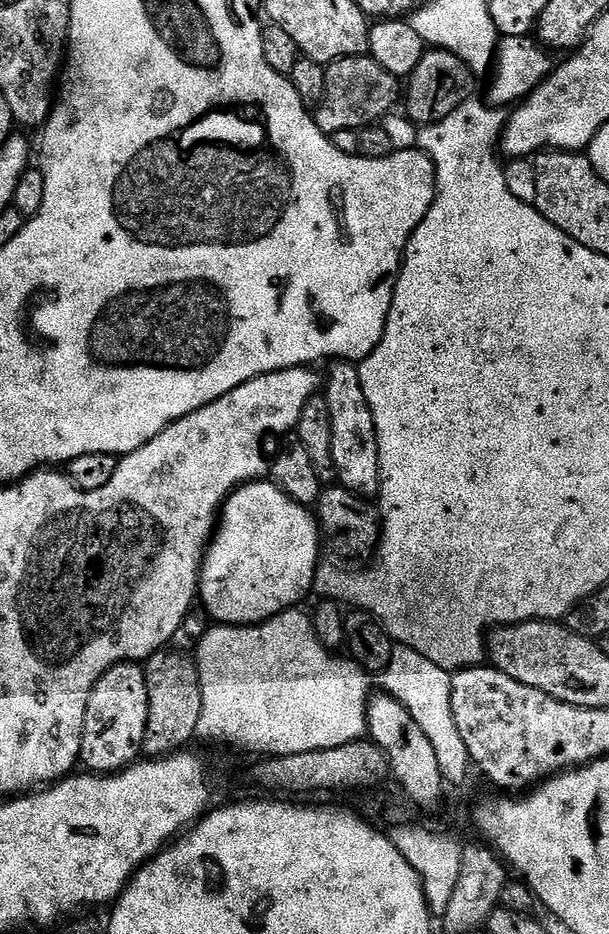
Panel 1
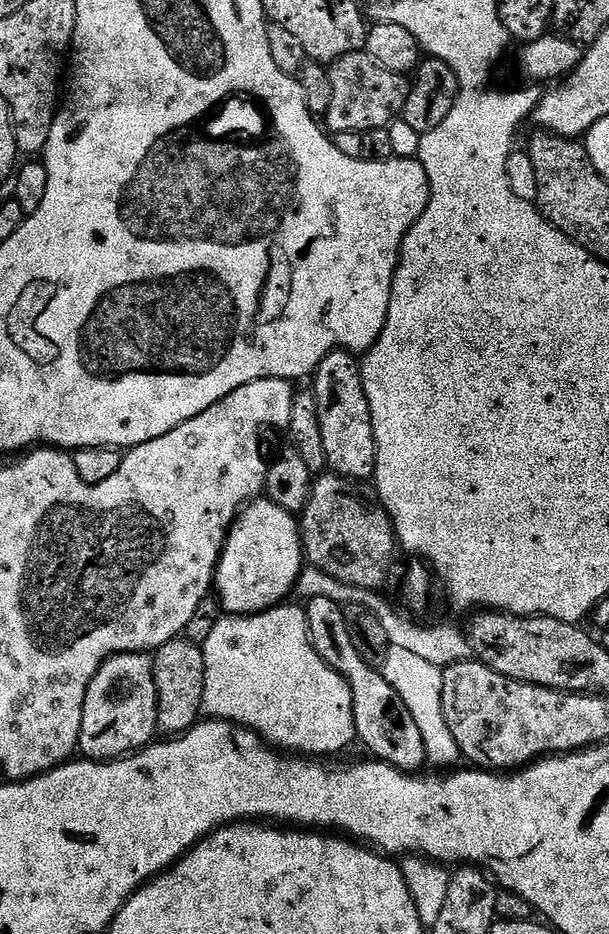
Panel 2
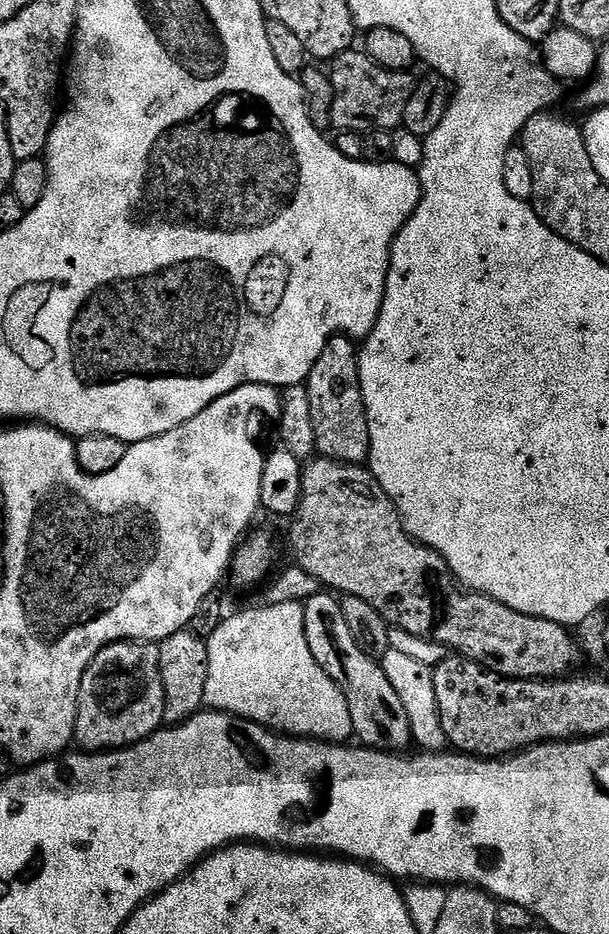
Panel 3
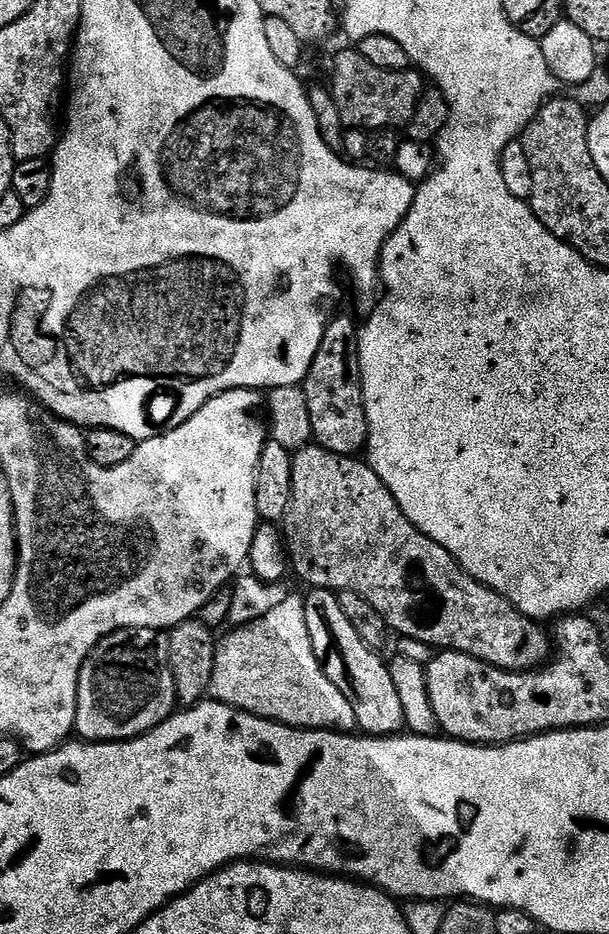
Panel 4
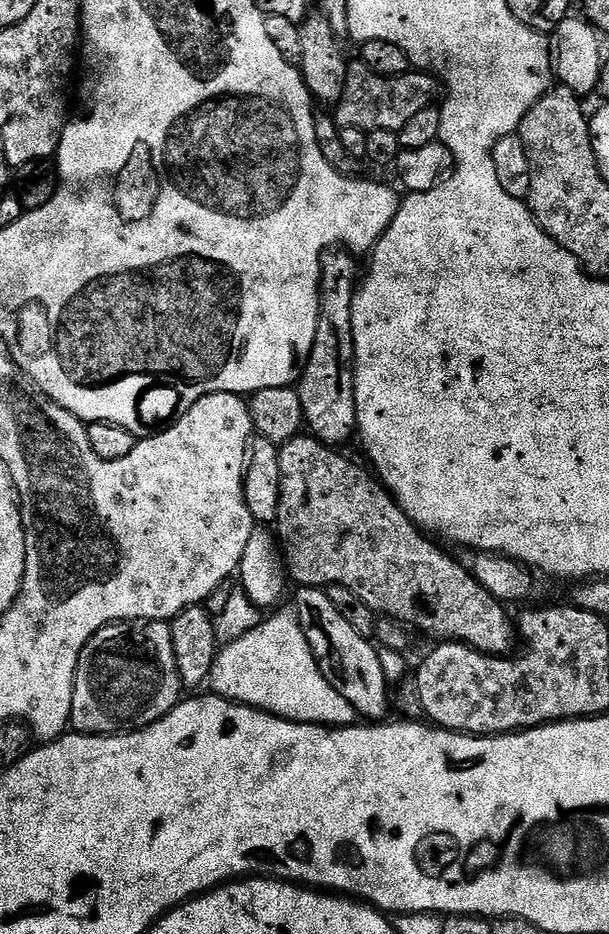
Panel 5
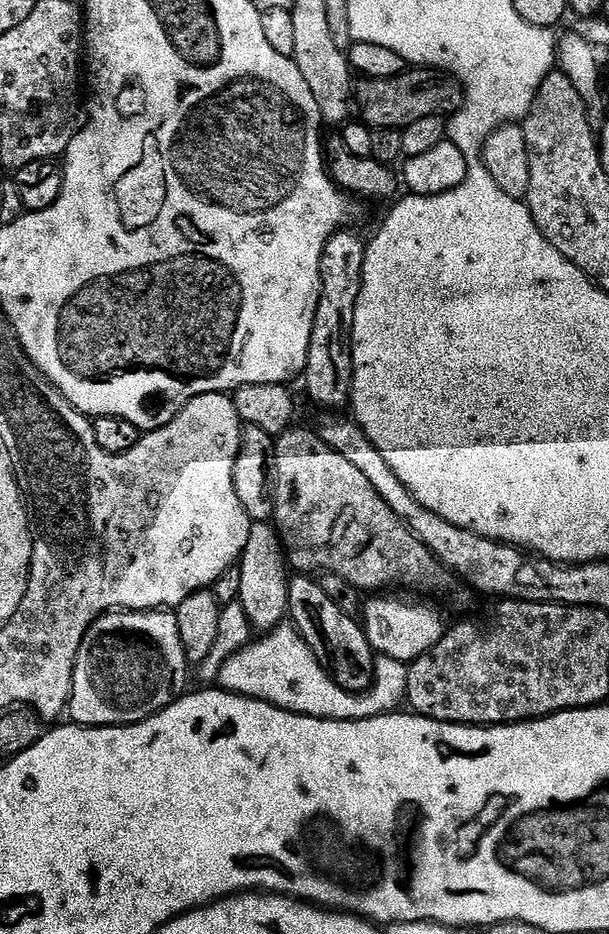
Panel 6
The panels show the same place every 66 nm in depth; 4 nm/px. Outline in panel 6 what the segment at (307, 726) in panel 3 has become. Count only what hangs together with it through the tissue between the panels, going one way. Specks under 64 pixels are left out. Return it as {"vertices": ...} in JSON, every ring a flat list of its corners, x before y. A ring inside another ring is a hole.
{"vertices":[[284,622,273,628,267,634,253,639,238,654,234,654,224,663,220,671,219,687,226,692,239,696,249,696,255,700,265,700,287,712,297,712,303,716,313,716,319,720,368,720,371,716,383,716,391,713,402,704,402,672,399,667,388,662,377,663,376,679,366,692,354,693,346,691,338,682,332,680,332,675,320,665,318,658,310,650,310,646,300,637,300,631,291,623]]}

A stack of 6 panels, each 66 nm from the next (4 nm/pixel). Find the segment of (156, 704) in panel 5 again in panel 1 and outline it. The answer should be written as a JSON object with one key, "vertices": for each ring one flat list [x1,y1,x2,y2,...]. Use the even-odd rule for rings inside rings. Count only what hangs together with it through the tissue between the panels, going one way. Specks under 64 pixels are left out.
{"vertices":[[139,663,116,664,94,686,86,706,86,722,82,726,82,746,80,747,81,765,85,764,92,774,111,774,123,772,125,768,137,763,146,738,146,722,150,718,150,698,144,669]]}

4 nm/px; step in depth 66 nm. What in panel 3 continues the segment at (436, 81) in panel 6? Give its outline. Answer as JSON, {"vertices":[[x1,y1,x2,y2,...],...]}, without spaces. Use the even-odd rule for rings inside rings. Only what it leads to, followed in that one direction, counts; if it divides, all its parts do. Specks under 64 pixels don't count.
{"vertices":[[349,50,331,61,330,75,334,86,332,122,337,129,363,134,374,128,392,132,403,125,406,106,418,83,411,71,391,72,378,66,367,52]]}

